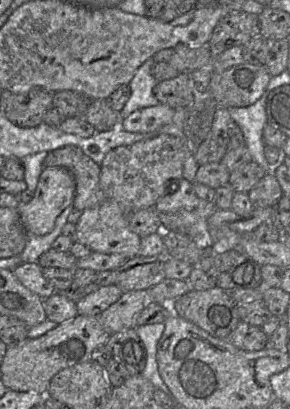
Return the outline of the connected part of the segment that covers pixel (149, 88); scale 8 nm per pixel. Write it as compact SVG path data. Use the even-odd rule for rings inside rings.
M148 59L134 73L130 83L130 98L119 112L120 121L130 115L132 112L145 107L157 105L159 102L153 93L153 88L157 80L152 75L154 60Z

